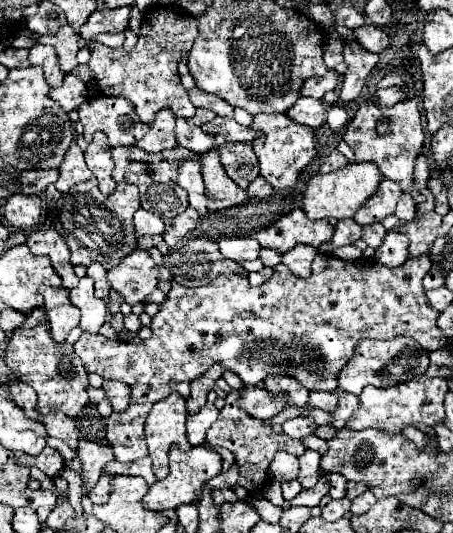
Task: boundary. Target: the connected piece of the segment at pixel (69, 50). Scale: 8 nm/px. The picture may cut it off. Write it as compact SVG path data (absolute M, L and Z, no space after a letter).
M61 26L55 36L53 34L47 34L47 36L39 36L39 34L33 34L33 38L37 42L43 42L43 44L51 44L55 50L57 50L57 58L59 58L59 64L61 64L61 70L67 74L71 72L75 66L77 66L77 50L79 50L79 34L75 30L71 30L71 26Z

